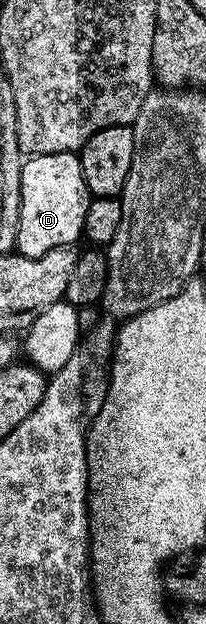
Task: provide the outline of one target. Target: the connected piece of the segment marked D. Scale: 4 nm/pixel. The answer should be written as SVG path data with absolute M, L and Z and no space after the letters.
M65 151L64 153L48 153L47 155L32 155L23 162L22 172L20 173L20 225L18 226L18 245L17 254L24 257L44 257L44 253L48 253L57 247L68 247L77 244L77 239L83 238L86 230L86 210L90 204L92 196L86 189L84 181L84 173L82 172L81 158L75 152Z

